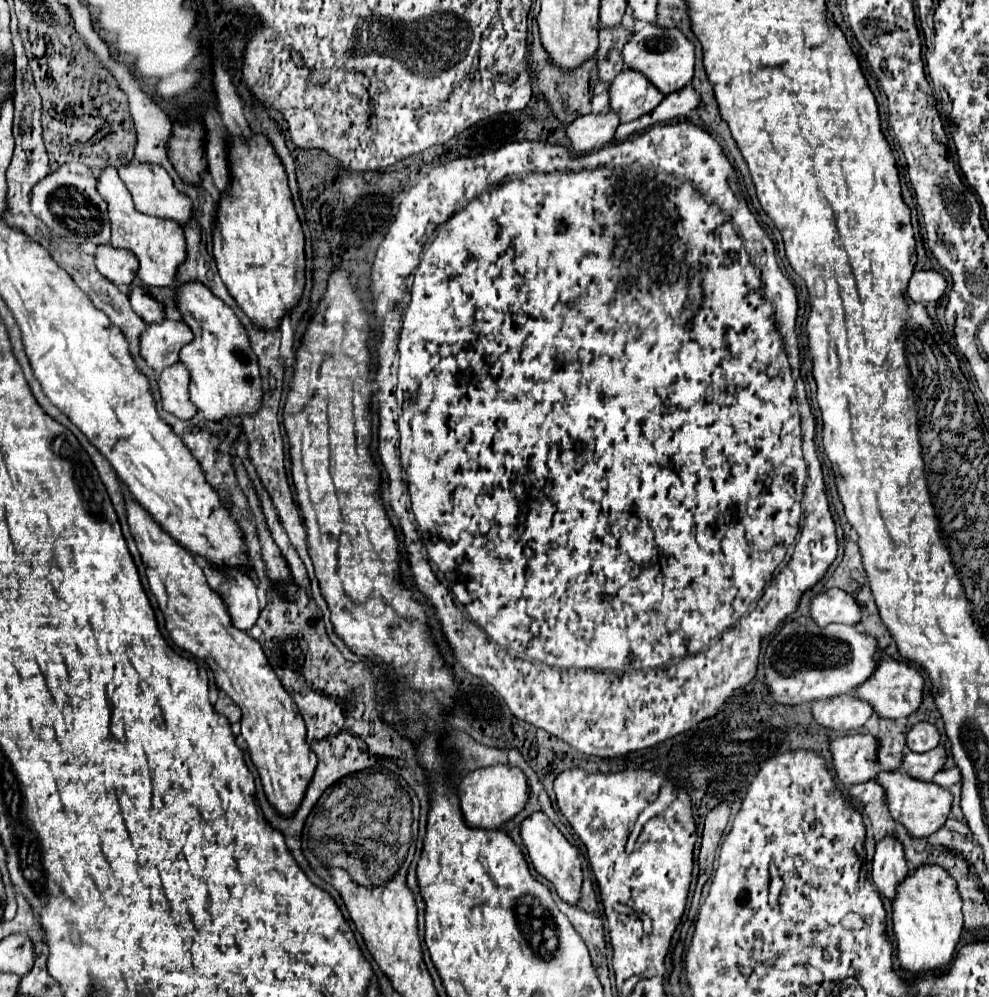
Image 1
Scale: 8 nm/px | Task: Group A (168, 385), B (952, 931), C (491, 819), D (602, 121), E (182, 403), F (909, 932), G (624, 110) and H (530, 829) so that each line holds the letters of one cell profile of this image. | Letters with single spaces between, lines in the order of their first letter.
A E
B F
C
D
G
H

